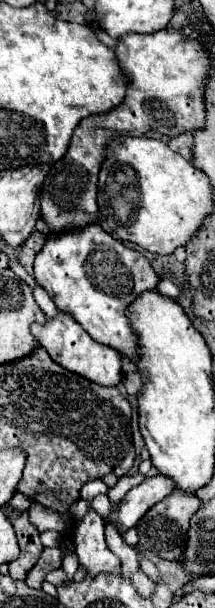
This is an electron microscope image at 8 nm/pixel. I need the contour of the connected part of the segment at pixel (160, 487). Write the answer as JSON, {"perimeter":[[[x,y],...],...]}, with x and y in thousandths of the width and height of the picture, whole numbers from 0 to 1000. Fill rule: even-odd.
{"perimeter":[[[753,781],[688,785],[577,814],[577,821],[540,831],[549,837],[521,837],[493,857],[512,863],[530,863],[549,870],[549,877],[586,877],[595,870],[614,870],[642,860],[642,854],[707,831],[726,831],[744,821],[781,817],[800,808],[809,808],[800,794],[781,794],[781,788],[763,788]]]}

